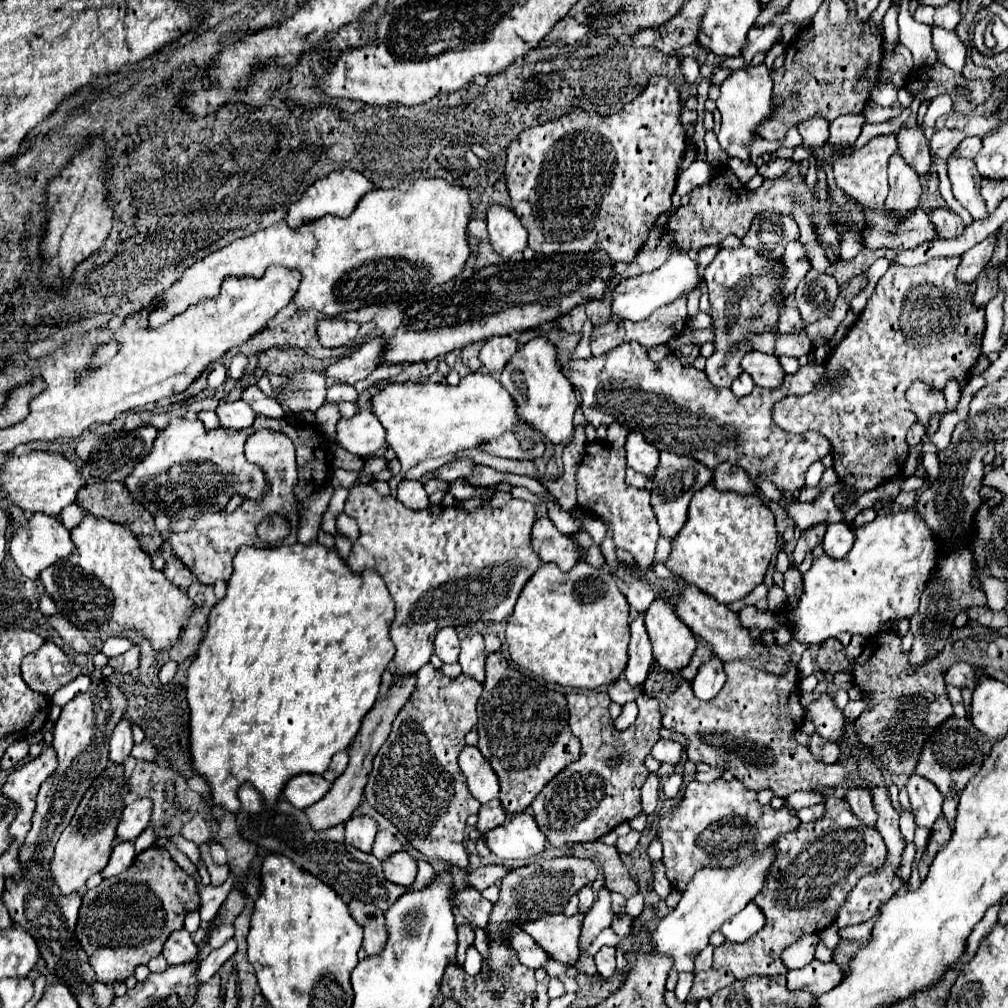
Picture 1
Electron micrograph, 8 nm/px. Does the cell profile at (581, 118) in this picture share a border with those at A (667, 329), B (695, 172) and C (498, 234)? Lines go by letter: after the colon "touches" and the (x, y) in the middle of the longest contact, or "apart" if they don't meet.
A: apart
B: touches (676, 181)
C: touches (521, 224)

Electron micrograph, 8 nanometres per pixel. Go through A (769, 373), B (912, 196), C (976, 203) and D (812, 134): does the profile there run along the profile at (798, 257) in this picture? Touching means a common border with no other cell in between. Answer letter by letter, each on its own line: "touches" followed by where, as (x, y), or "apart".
A: apart
B: apart
C: apart
D: apart

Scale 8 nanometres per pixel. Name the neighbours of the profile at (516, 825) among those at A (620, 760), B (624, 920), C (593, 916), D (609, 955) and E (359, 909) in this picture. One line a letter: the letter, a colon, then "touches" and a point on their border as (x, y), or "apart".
A: touches (539, 827)
B: apart
C: apart
D: apart
E: apart

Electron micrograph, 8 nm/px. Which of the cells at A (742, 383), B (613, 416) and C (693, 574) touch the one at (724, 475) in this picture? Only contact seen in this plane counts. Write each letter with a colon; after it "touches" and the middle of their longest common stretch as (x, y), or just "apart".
A: apart
B: touches (737, 466)
C: touches (731, 490)

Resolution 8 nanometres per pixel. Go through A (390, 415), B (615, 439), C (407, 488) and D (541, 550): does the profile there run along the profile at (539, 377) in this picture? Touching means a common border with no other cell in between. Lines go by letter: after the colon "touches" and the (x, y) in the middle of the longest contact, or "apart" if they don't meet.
A: touches (514, 399)
B: apart
C: apart
D: apart

